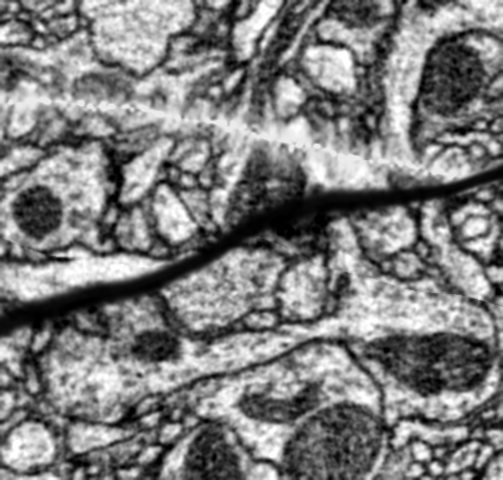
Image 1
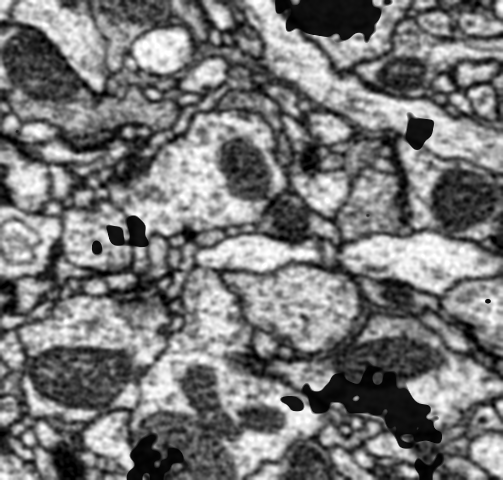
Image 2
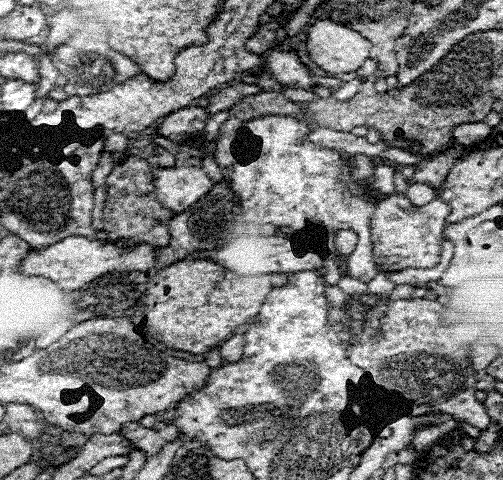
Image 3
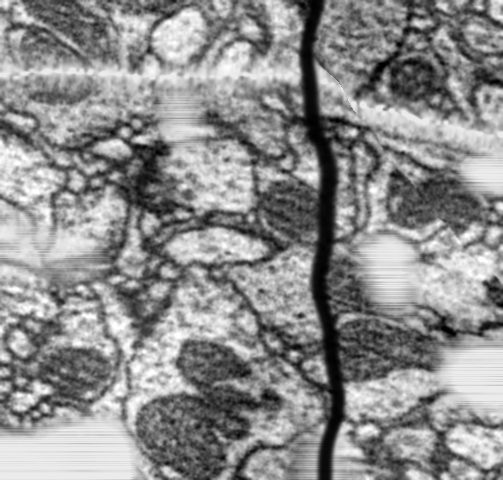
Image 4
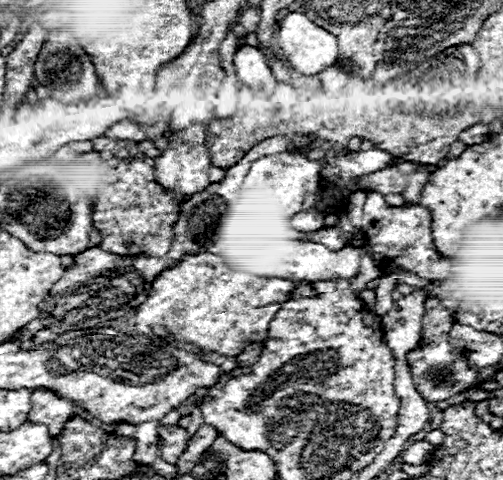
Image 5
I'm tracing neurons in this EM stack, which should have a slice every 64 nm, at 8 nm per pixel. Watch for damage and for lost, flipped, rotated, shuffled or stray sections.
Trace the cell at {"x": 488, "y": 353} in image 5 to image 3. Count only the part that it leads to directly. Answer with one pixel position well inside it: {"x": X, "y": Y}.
{"x": 485, "y": 351}

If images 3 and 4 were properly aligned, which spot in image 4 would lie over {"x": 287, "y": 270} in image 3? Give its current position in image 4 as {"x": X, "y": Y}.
{"x": 217, "y": 260}

